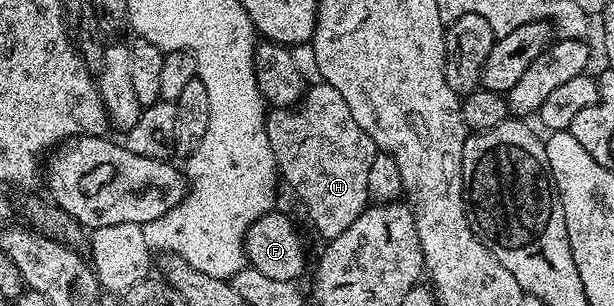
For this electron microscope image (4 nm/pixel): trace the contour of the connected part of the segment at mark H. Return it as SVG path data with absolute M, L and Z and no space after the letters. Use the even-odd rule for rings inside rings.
M317 83L307 87L297 106L274 108L266 117L266 133L281 179L290 183L291 190L302 199L315 230L323 236L323 241L329 242L344 234L344 230L348 230L348 226L352 226L352 222L356 222L371 203L368 170L372 170L376 149L372 138L356 126L356 118L352 118L352 110L348 110L348 102L340 98L340 93L328 83Z

